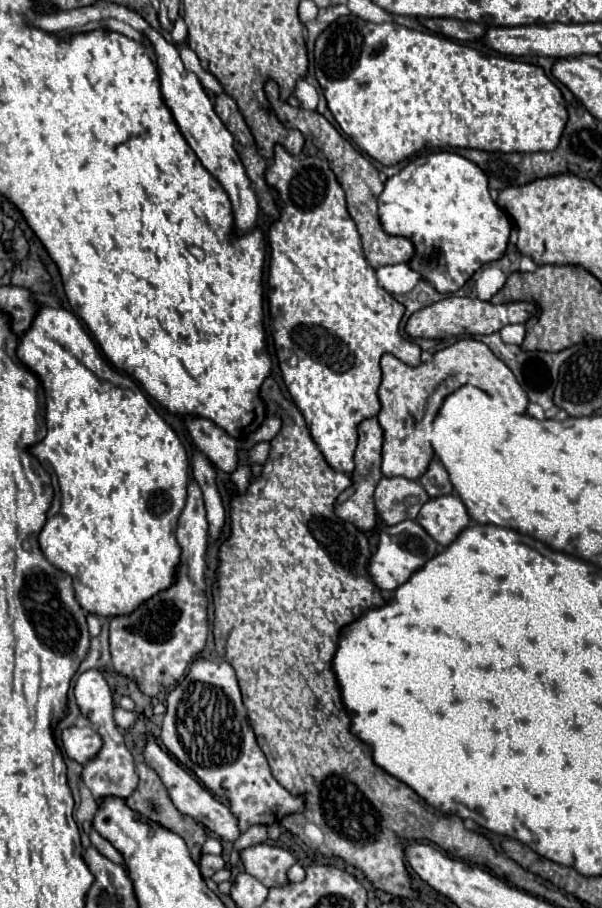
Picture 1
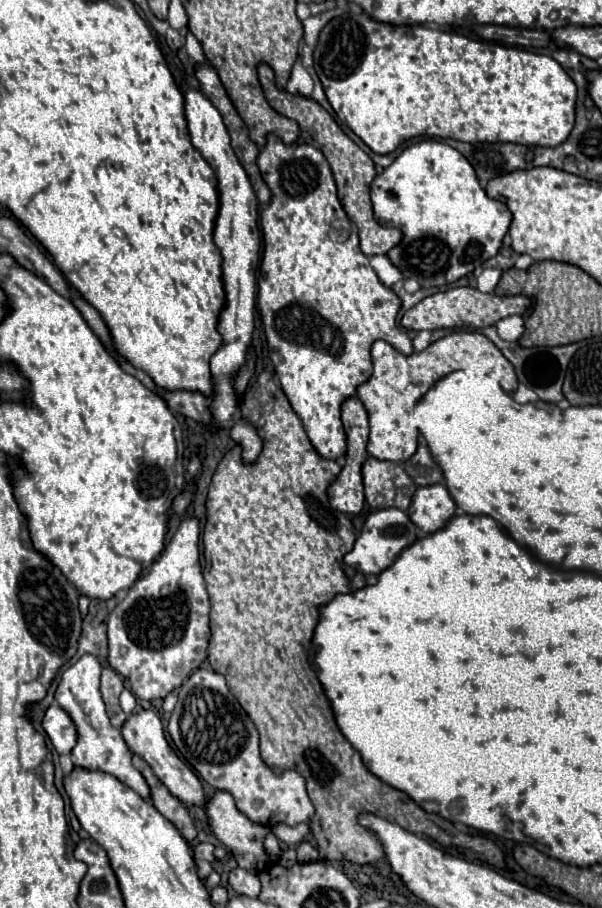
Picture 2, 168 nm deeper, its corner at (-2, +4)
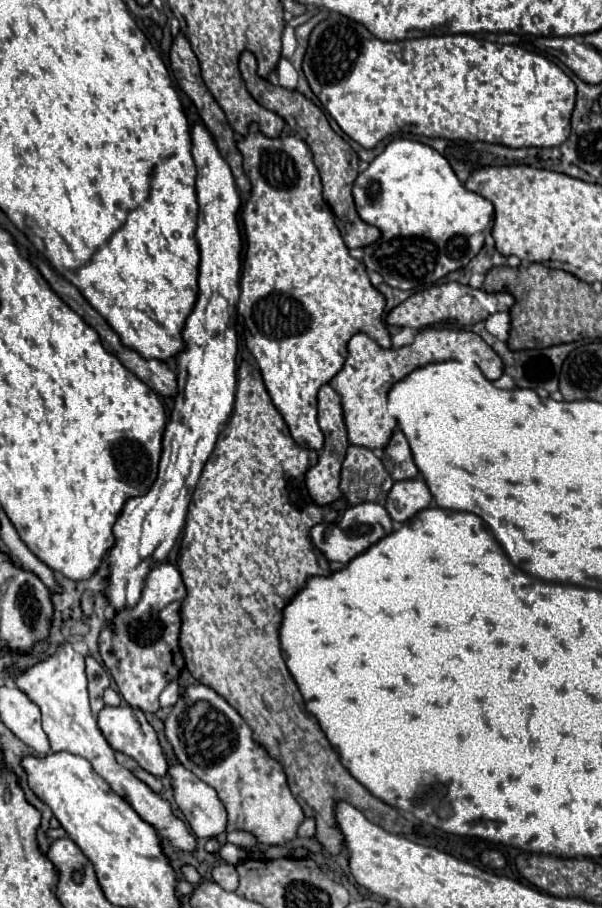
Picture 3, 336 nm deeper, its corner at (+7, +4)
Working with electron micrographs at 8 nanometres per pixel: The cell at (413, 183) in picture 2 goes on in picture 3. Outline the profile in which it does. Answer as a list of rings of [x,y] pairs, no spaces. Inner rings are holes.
[[[413,139],[391,141],[385,151],[359,173],[353,185],[353,197],[359,217],[381,231],[381,239],[363,249],[363,263],[369,271],[377,271],[387,285],[397,289],[427,289],[447,273],[467,267],[467,263],[481,251],[485,235],[491,233],[495,219],[493,205],[481,195],[467,191],[439,151]]]

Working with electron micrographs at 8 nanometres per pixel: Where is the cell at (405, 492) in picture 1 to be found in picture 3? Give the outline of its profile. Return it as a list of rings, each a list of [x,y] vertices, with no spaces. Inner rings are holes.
[[[355,445],[347,449],[339,487],[351,505],[353,499],[355,503],[373,501],[385,505],[393,485],[395,481],[391,479],[381,459],[371,449],[355,447]]]

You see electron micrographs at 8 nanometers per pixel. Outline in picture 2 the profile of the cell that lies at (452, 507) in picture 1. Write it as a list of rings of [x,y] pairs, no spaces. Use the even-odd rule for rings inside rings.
[[[436,483],[416,489],[408,507],[408,517],[418,529],[428,533],[436,531],[436,527],[444,527],[444,523],[448,523],[454,515],[454,509],[456,503],[452,501],[448,489],[442,483]]]

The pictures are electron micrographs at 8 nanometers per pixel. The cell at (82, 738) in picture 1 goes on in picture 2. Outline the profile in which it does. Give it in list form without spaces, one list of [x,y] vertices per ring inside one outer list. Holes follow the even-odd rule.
[[[56,703],[46,709],[42,729],[60,755],[68,755],[76,745],[76,727],[72,727],[72,719],[68,719],[68,713]]]

